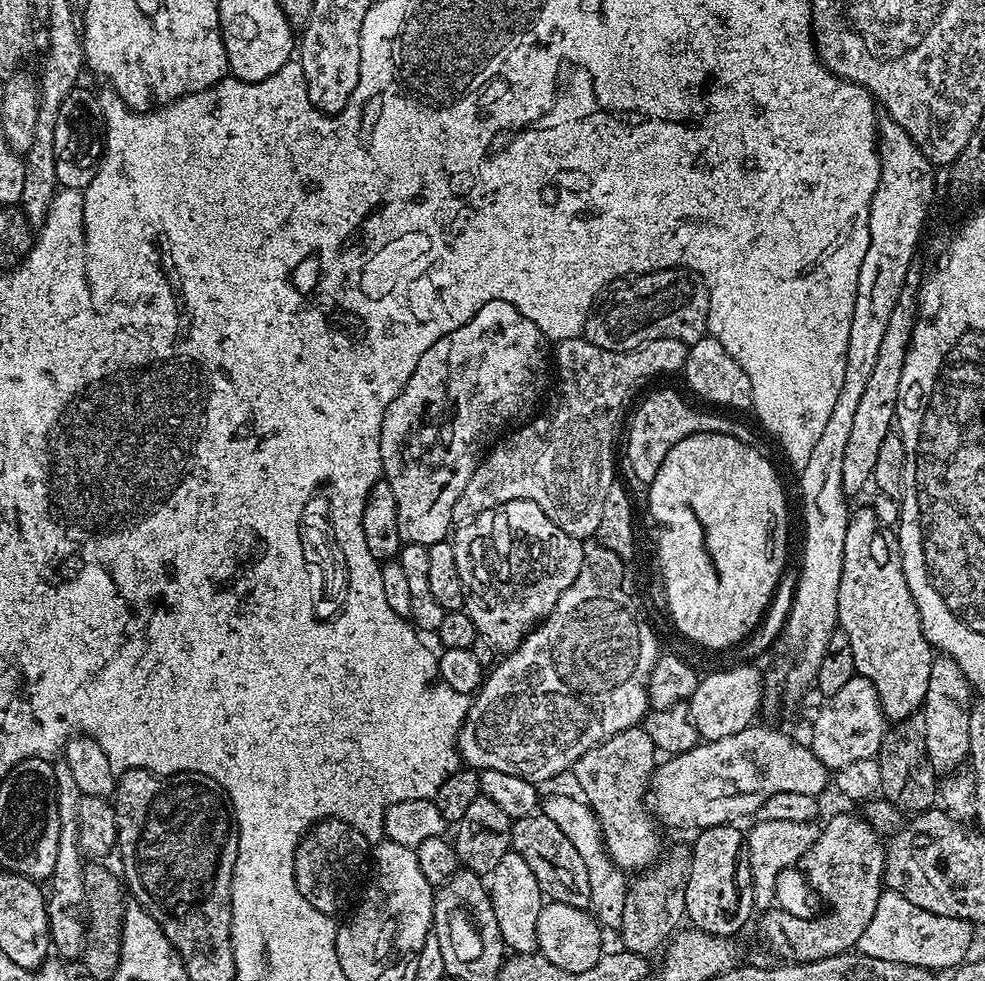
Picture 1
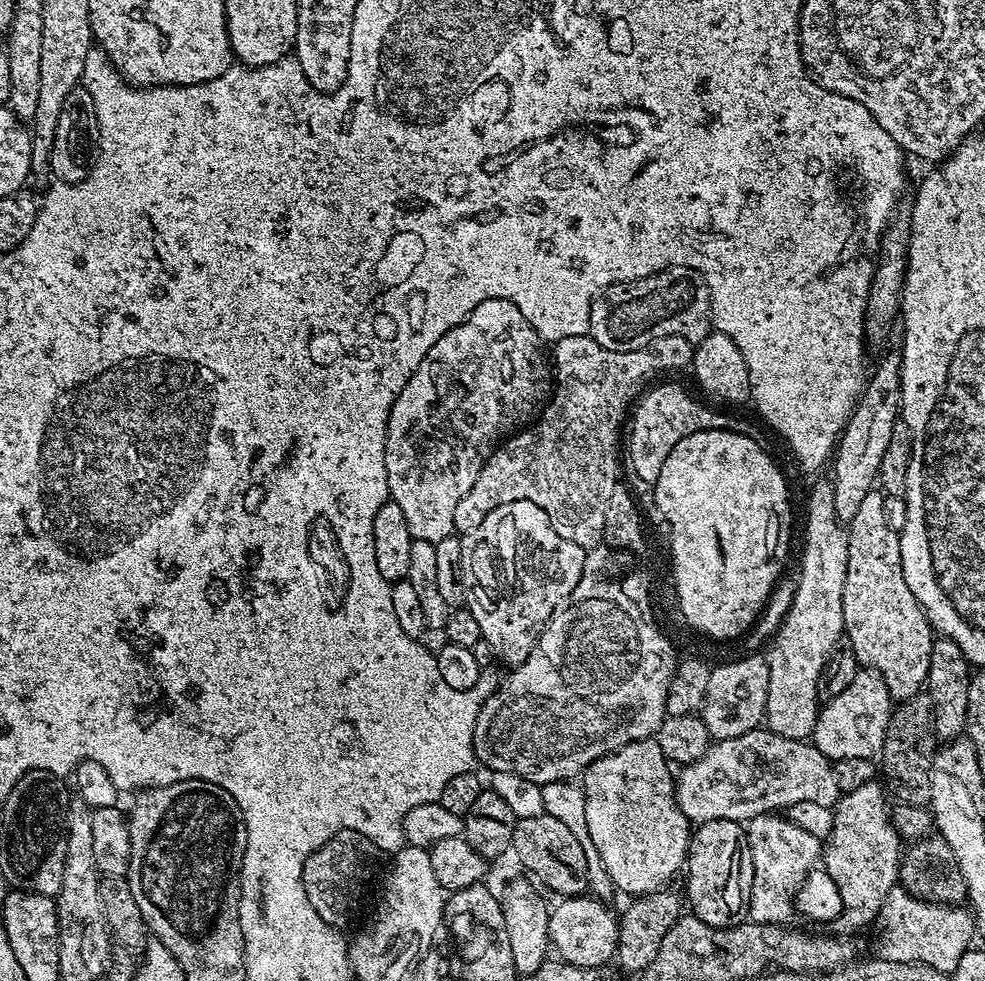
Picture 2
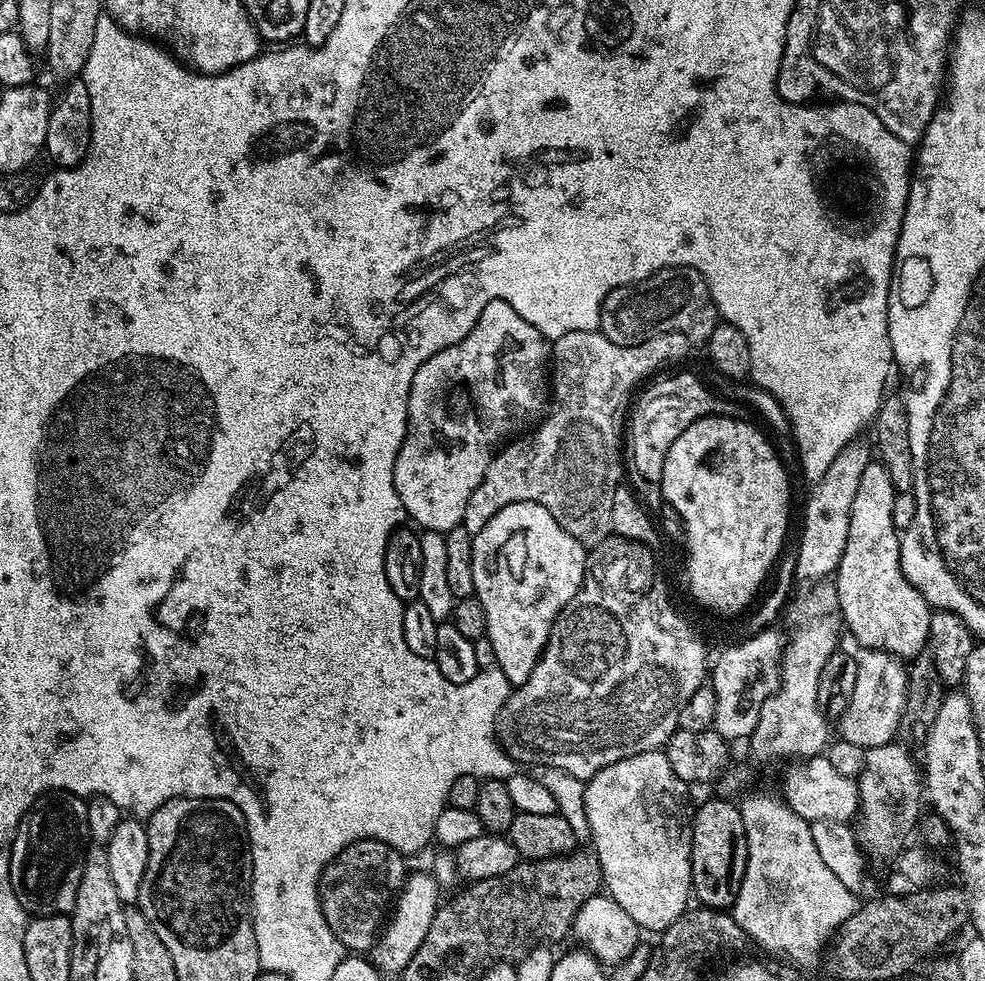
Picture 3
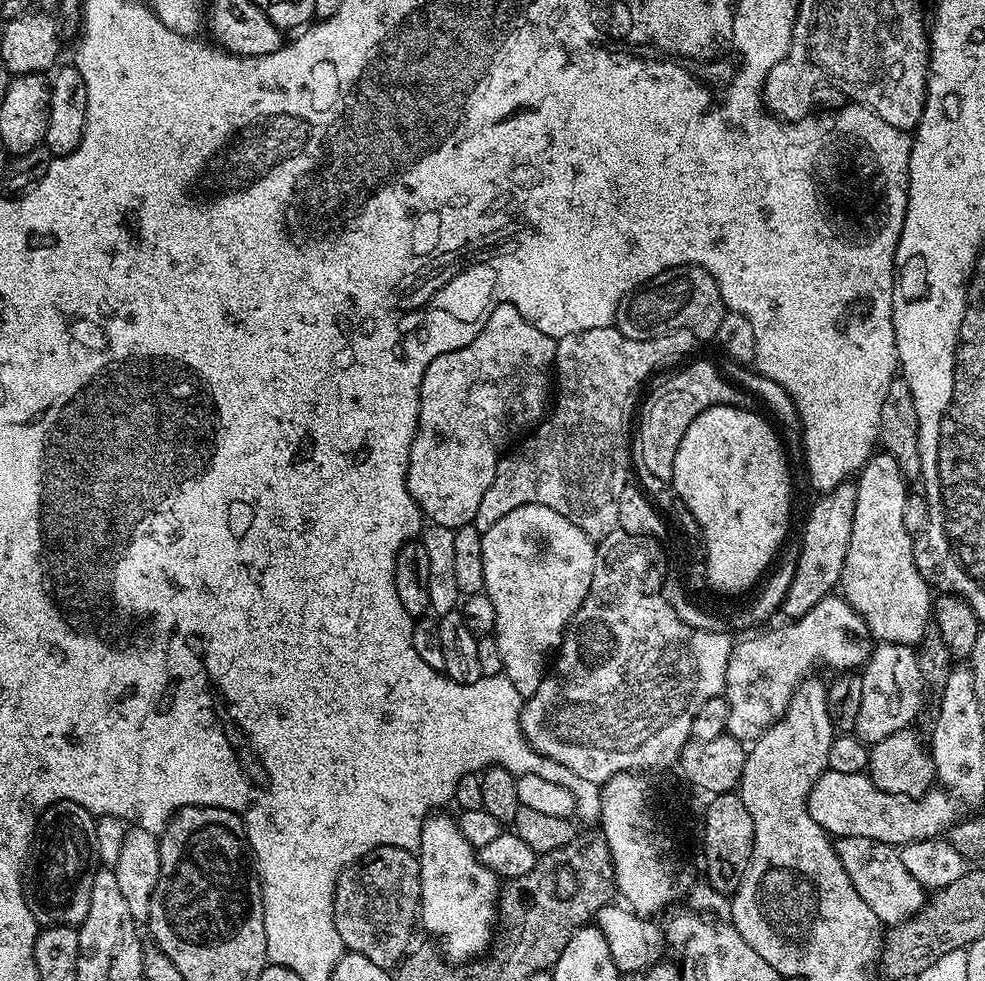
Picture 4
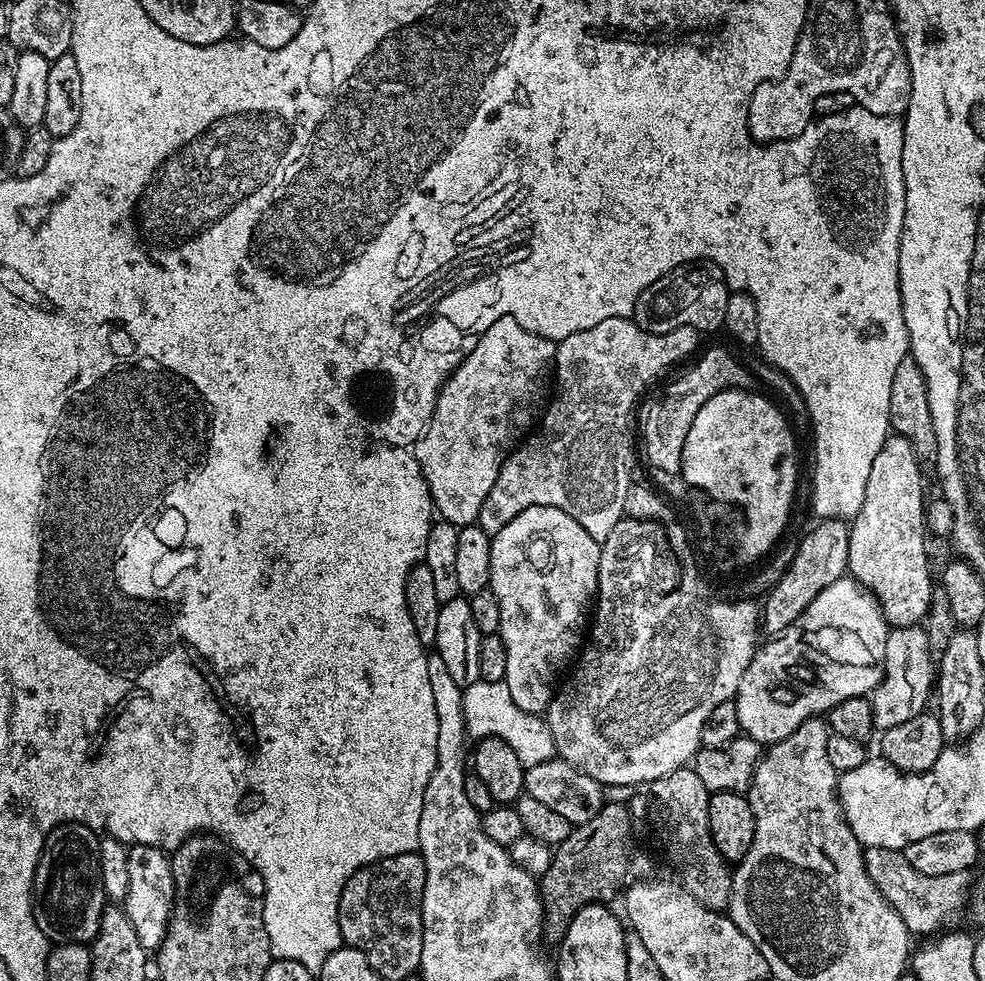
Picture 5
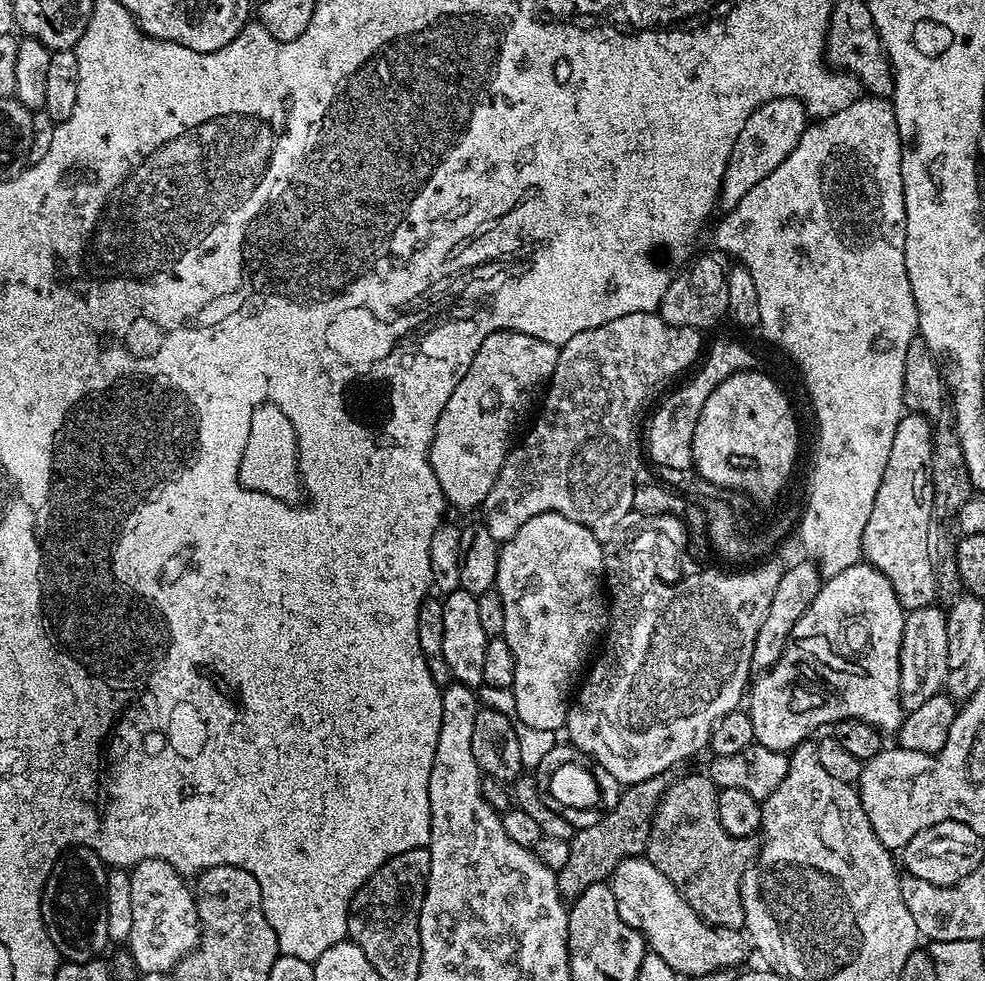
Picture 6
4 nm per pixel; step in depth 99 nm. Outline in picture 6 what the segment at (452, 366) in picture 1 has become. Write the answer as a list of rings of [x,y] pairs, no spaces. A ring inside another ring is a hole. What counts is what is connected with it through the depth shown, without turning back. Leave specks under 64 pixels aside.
[[[495,332],[490,334],[478,346],[478,354],[474,354],[474,362],[470,362],[470,370],[454,386],[454,394],[450,394],[450,402],[442,410],[436,423],[432,445],[428,451],[428,461],[434,470],[434,478],[438,478],[438,486],[442,486],[442,494],[449,505],[456,508],[476,508],[483,505],[486,494],[490,494],[490,486],[498,482],[498,474],[506,462],[508,453],[517,443],[516,431],[520,423],[528,416],[536,395],[545,391],[551,381],[554,367],[554,345],[529,332]]]

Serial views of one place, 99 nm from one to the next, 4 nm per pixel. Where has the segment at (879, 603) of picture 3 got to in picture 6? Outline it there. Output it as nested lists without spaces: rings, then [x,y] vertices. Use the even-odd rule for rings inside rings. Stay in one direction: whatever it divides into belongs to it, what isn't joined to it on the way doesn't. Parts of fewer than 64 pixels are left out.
[[[908,412],[901,416],[898,426],[894,430],[894,442],[890,445],[890,458],[886,458],[886,470],[882,474],[882,486],[878,486],[878,494],[874,498],[874,510],[870,510],[870,519],[866,522],[866,530],[862,534],[862,556],[873,568],[877,568],[881,574],[894,586],[894,594],[898,594],[898,602],[906,609],[931,608],[937,603],[936,569],[932,566],[930,550],[928,549],[928,535],[930,534],[930,518],[932,517],[932,457],[934,455],[934,432],[932,436],[933,421],[919,416],[916,412]]]

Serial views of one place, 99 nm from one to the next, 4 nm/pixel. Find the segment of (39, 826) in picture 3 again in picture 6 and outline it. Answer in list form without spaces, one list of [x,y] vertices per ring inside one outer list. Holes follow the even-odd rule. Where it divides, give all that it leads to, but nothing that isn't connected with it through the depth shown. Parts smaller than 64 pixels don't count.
[[[79,847],[61,856],[50,870],[50,878],[46,878],[44,897],[40,903],[42,918],[54,946],[67,962],[90,962],[103,957],[104,947],[109,947],[110,941],[106,930],[106,890],[104,889],[108,881],[108,873],[109,869],[104,861],[98,858],[98,854],[94,854],[94,850]]]

